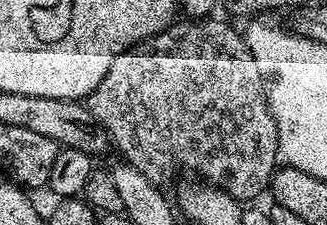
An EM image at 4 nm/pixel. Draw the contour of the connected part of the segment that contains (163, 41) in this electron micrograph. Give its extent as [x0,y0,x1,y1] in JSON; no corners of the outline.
[87,17,278,201]

